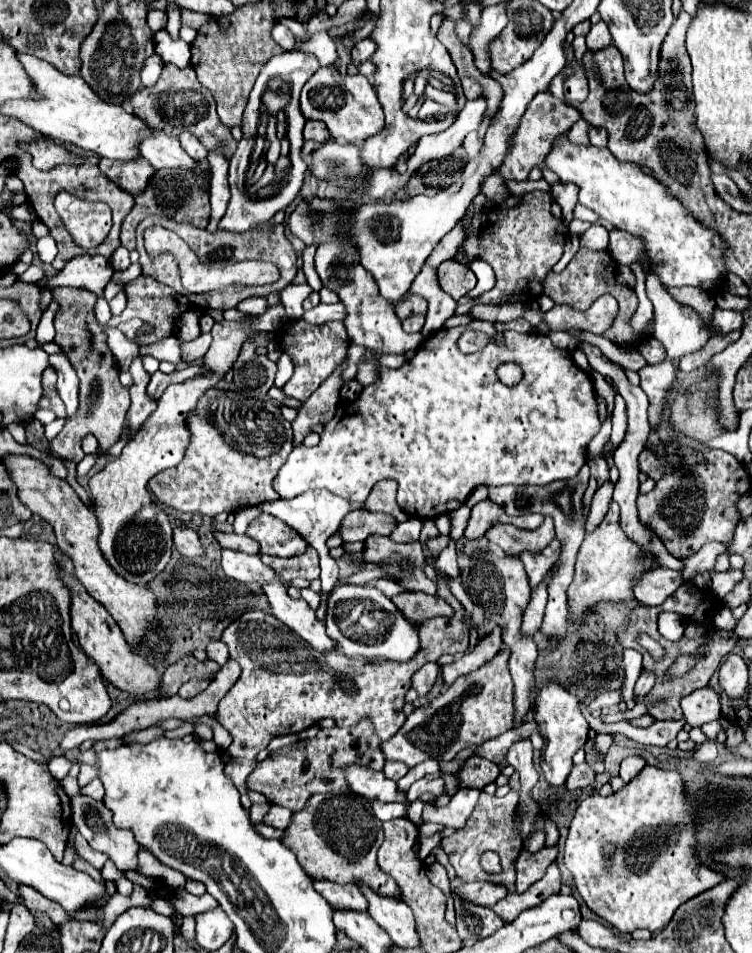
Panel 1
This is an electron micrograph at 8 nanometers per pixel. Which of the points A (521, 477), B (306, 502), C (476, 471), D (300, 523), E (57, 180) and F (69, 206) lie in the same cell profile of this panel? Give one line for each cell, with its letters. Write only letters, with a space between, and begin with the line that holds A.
A C
B D
E
F

